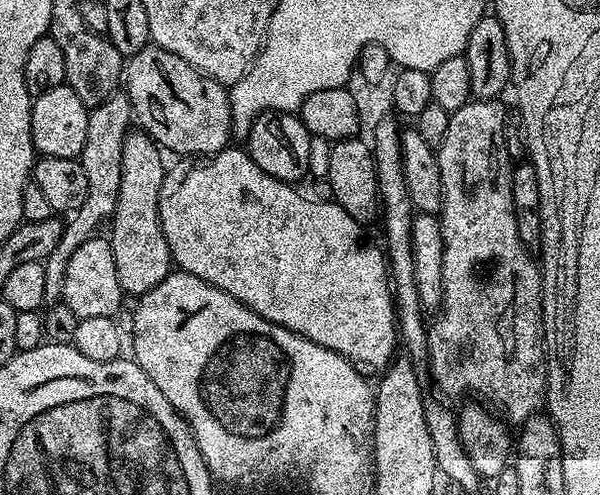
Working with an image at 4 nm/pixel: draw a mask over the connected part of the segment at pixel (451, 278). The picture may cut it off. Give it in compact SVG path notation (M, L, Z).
M473 99L458 107L458 111L449 116L446 135L436 149L444 192L444 202L438 214L444 240L444 303L441 317L428 325L426 369L432 372L442 392L477 393L489 401L487 404L498 411L505 422L522 423L527 417L537 416L546 401L548 358L544 343L544 294L541 266L532 262L528 254L531 252L518 235L512 198L513 166L504 149L506 109L500 103L496 99Z

